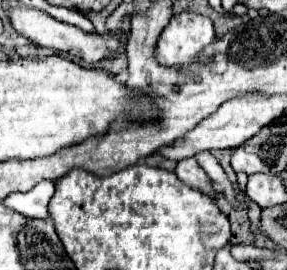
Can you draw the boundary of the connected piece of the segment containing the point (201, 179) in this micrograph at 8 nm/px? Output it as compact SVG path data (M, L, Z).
M187 158L187 160L177 162L175 174L177 174L177 178L179 178L181 182L185 182L187 186L199 188L199 190L203 190L205 194L215 194L215 188L213 188L211 178L203 172L203 168L197 164L195 158Z

